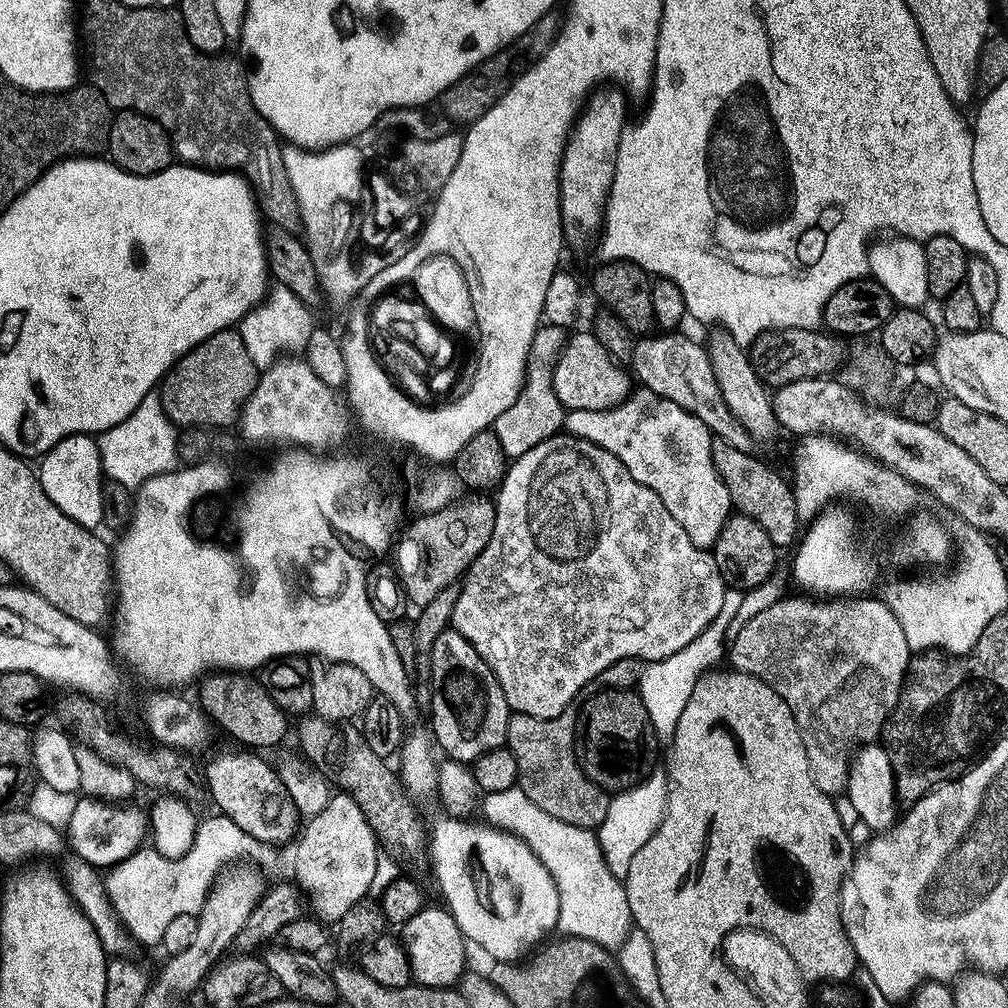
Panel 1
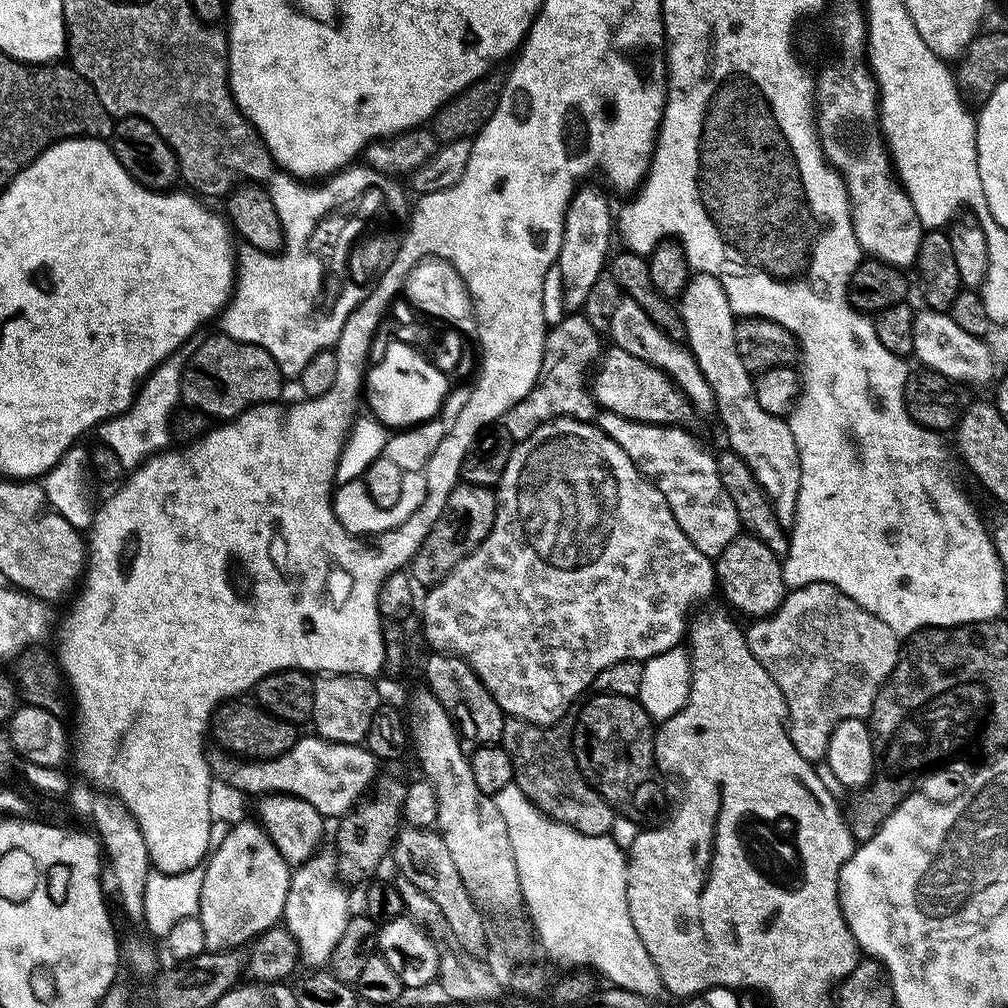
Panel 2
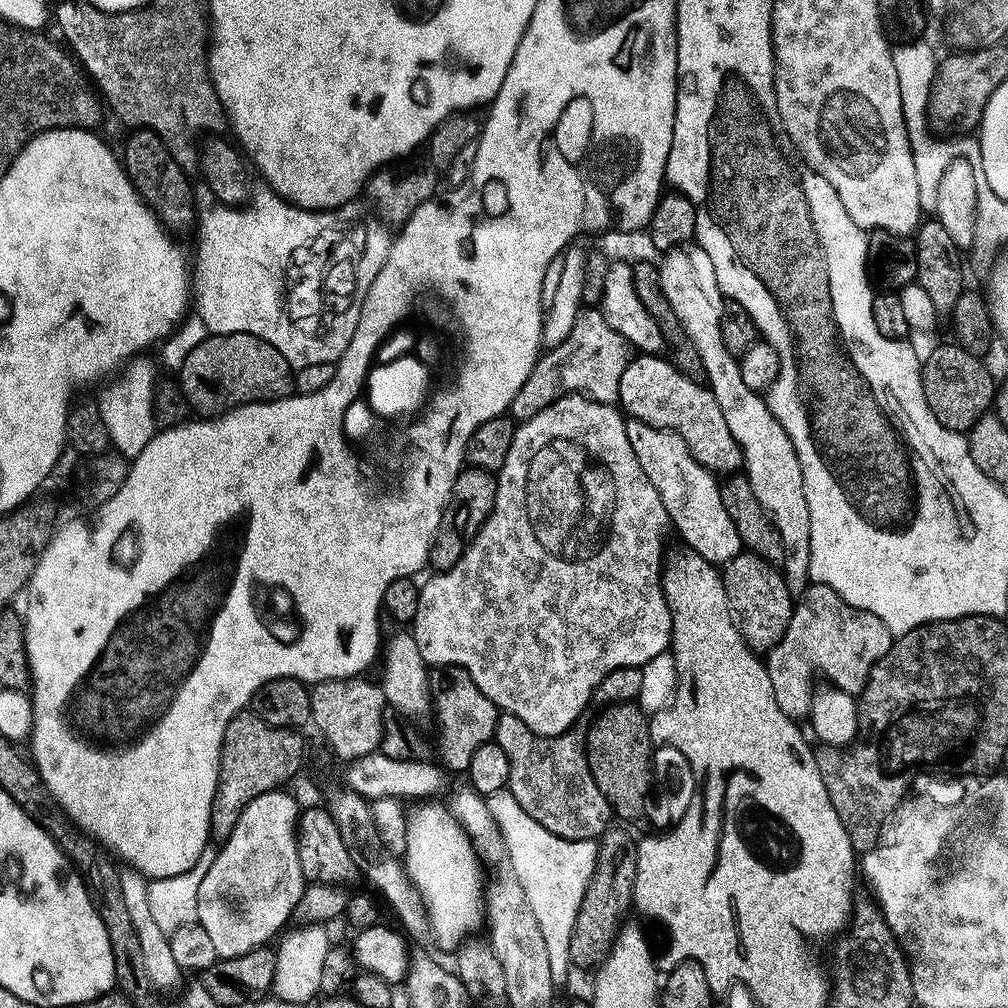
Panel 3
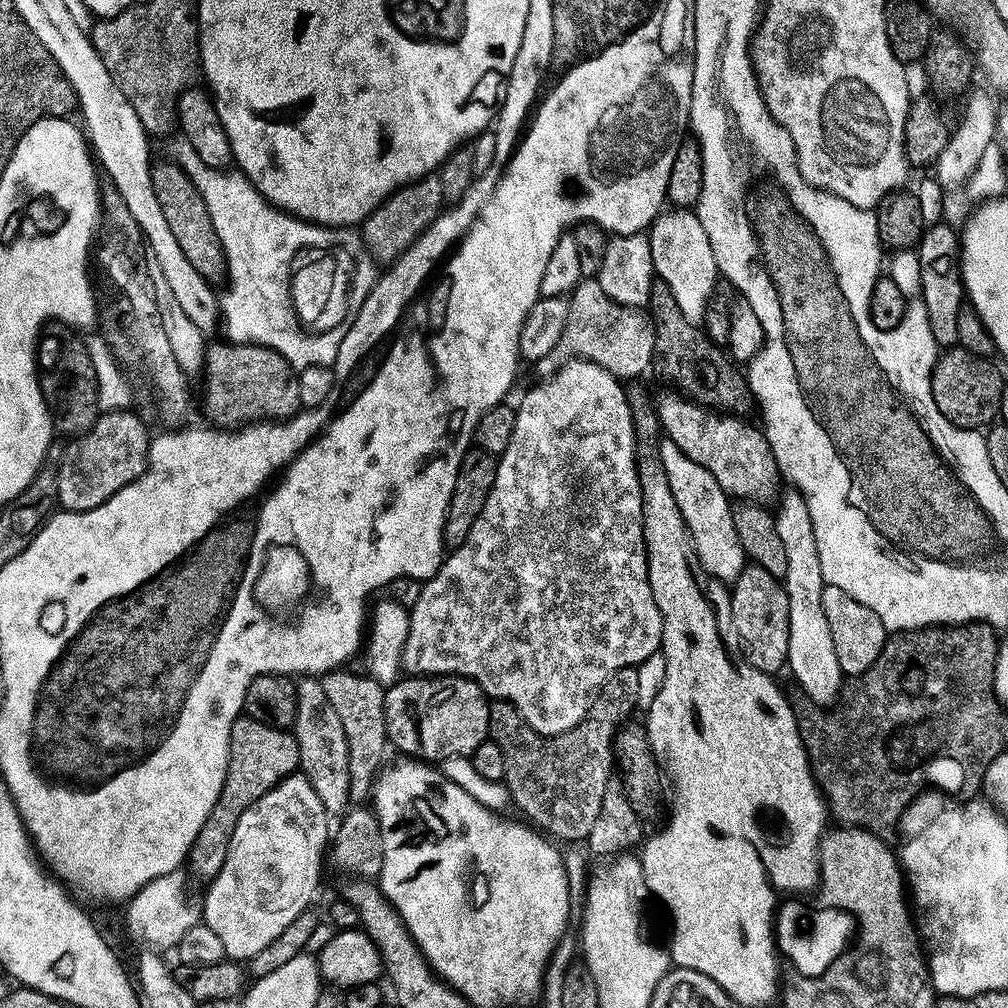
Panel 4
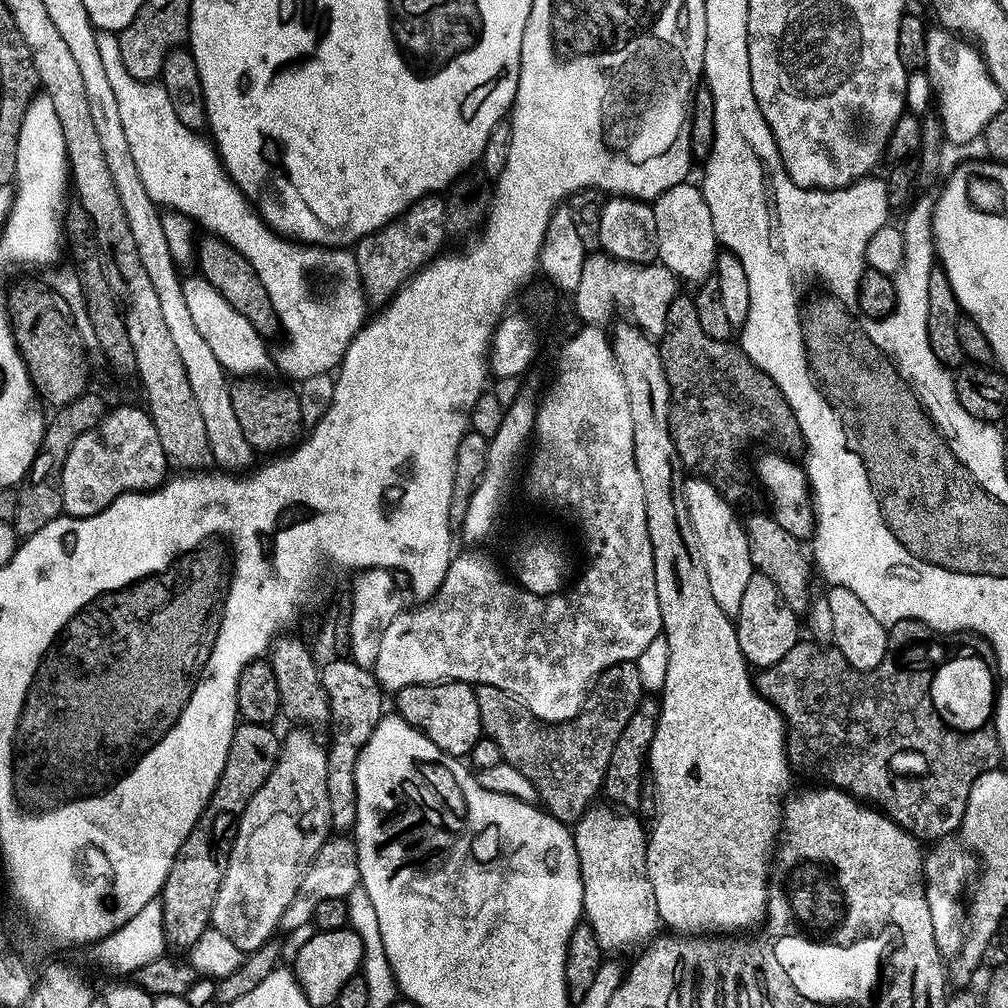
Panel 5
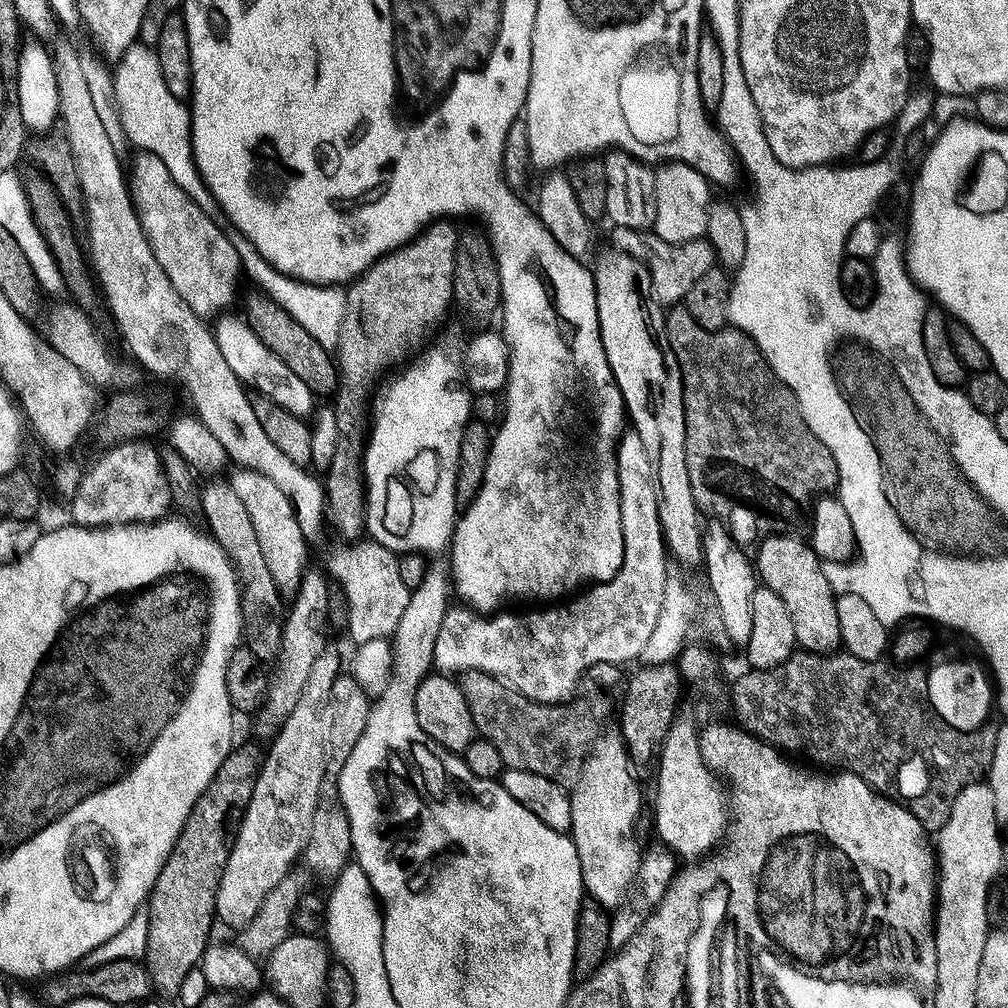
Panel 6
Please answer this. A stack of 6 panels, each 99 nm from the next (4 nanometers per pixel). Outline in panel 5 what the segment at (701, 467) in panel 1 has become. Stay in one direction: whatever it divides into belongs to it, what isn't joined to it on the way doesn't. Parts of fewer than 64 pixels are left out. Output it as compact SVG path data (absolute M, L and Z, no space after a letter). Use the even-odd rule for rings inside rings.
M711 479L688 480L682 484L682 499L688 510L688 520L692 523L692 529L696 532L696 544L700 547L700 557L706 566L706 582L710 582L710 594L714 594L714 602L722 606L726 615L735 617L742 606L742 593L753 574L752 559L750 558L750 546L745 525L736 517L737 510L731 503L723 499L718 489L712 484Z

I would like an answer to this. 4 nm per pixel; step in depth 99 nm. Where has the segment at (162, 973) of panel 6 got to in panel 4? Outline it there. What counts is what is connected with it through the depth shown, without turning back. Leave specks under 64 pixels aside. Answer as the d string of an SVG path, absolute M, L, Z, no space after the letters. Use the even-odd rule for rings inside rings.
M243 714L236 717L230 730L228 769L222 794L218 794L214 810L210 810L202 830L198 830L198 838L194 838L192 849L188 851L186 864L192 867L194 875L201 876L204 882L211 882L218 875L226 862L230 838L234 838L234 826L238 826L238 818L242 818L244 811L259 796L265 796L275 784L293 775L300 767L298 742L291 731L266 726L266 722L258 722Z

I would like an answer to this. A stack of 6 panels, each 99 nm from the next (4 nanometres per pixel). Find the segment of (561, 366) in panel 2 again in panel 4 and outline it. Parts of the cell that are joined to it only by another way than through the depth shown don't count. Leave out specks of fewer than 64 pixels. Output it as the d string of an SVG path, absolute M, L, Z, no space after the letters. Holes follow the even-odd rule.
M596 278L578 280L567 301L566 324L558 344L550 354L534 362L537 377L552 376L572 359L593 361L621 382L640 378L636 376L653 367L656 326L647 311L612 301Z

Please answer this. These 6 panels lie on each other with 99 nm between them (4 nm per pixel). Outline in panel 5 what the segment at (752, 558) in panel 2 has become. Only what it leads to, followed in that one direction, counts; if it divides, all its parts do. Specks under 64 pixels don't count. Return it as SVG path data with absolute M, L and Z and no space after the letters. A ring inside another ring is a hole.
M753 571L750 582L742 593L742 606L734 617L738 646L753 669L759 670L774 666L782 662L786 654L790 654L790 650L798 642L799 636L796 635L800 632L796 620L798 620L797 612L790 610L778 586L774 586L774 582L766 578L766 574Z

